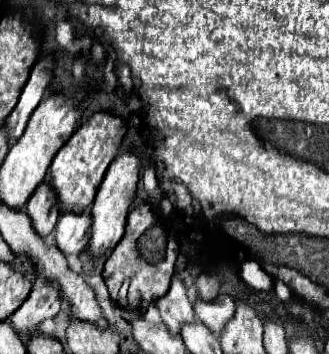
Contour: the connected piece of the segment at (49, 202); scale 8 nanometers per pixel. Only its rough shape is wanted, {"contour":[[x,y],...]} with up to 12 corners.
{"contour":[[40,184],[26,204],[38,236],[48,236],[60,216],[56,196]]}

